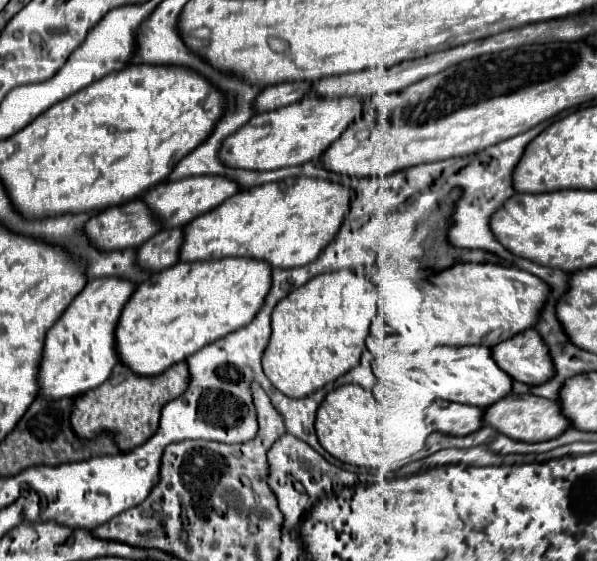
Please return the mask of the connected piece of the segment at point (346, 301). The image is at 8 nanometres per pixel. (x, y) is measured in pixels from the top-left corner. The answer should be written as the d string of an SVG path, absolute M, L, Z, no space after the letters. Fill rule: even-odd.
M351 270L319 274L311 278L305 286L291 292L287 298L283 298L273 310L273 334L263 354L263 372L267 374L271 384L289 398L303 398L359 366L361 354L365 350L365 338L377 316L377 298L379 294L373 282L357 276Z

